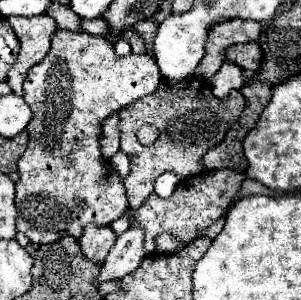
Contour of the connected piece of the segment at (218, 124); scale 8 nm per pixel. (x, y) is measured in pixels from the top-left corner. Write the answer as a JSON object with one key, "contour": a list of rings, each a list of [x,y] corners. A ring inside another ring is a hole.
{"contour":[[[190,76],[182,82],[160,80],[160,88],[134,104],[120,110],[120,148],[130,156],[130,172],[124,178],[128,204],[132,210],[140,208],[152,194],[154,180],[164,172],[176,172],[184,178],[202,172],[202,156],[224,140],[228,128],[238,120],[244,110],[244,98],[238,90],[230,92],[228,98],[220,100],[212,94],[212,86],[198,76]],[[152,124],[158,128],[158,140],[150,146],[142,146],[136,138],[140,126]]]}

